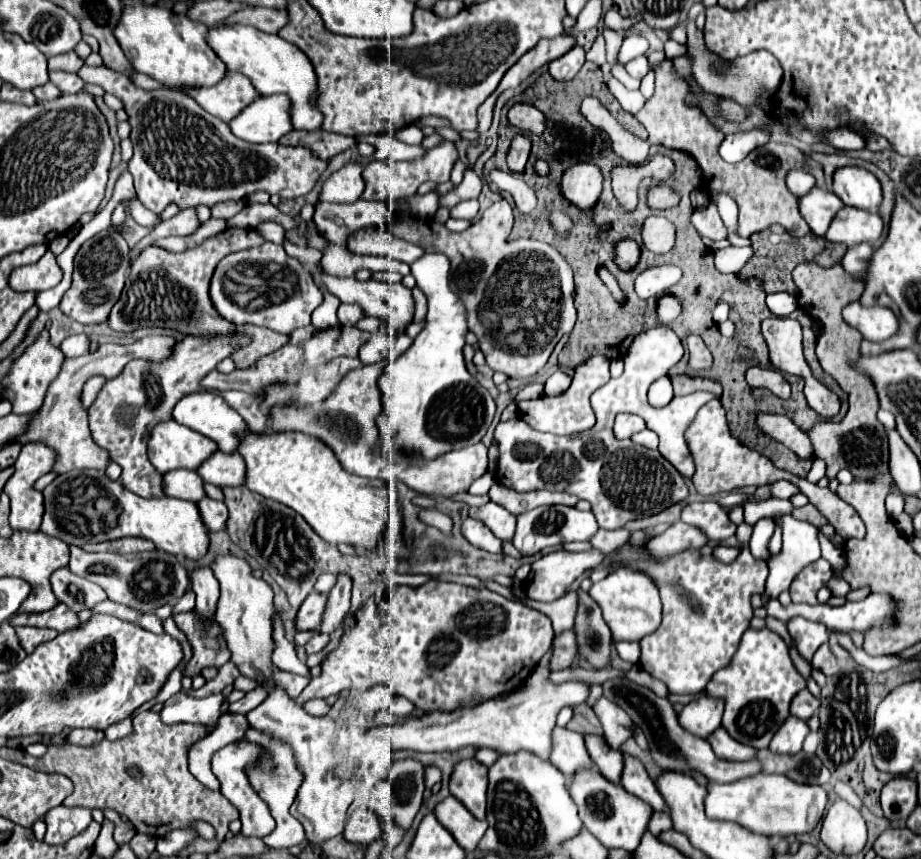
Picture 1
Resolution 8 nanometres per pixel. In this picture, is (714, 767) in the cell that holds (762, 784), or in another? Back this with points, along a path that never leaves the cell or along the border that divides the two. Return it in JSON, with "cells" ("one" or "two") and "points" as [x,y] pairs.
{"cells":"two","points":[[708,780],[724,784],[734,783],[735,781],[746,779],[747,777],[754,777],[755,775],[763,774],[764,772]]}

